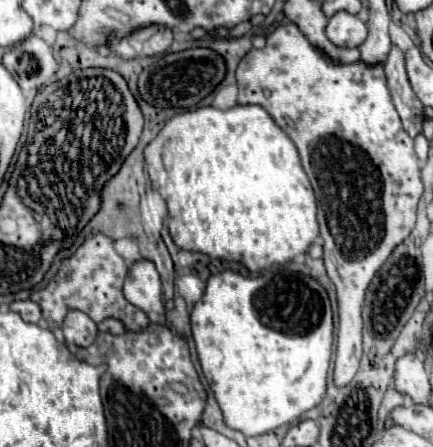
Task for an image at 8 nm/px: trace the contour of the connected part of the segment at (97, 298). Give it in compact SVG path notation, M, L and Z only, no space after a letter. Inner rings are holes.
M94 234L86 238L70 258L62 260L60 270L48 282L48 286L32 292L30 300L34 300L42 308L42 318L48 322L50 330L62 326L68 310L80 310L88 314L96 324L106 318L116 318L124 322L130 332L138 332L138 330L144 330L150 324L150 320L140 308L136 308L124 298L122 284L124 284L126 272L128 272L128 266L124 264L122 256L114 250L114 240L104 234Z

